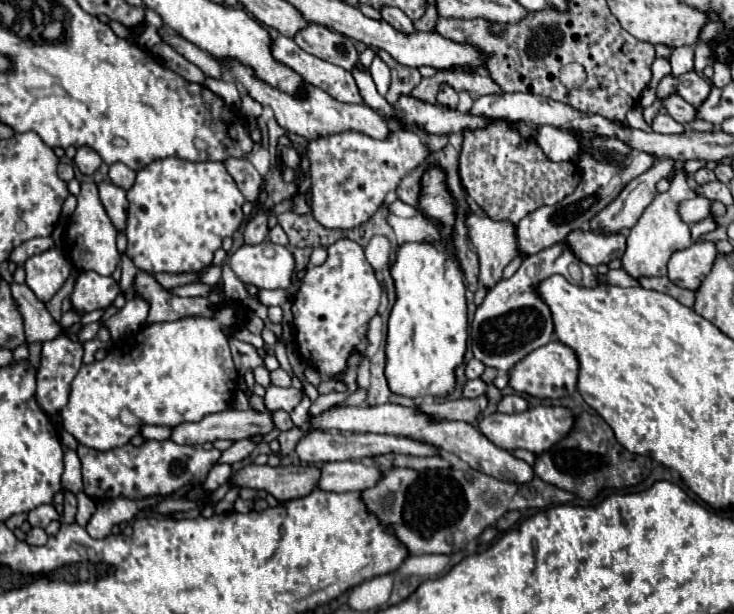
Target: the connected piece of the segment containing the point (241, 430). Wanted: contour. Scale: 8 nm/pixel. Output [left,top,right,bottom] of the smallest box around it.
[171,409,275,445]

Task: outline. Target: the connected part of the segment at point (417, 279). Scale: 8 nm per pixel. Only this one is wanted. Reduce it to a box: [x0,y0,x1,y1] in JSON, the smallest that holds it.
[385,243,467,399]

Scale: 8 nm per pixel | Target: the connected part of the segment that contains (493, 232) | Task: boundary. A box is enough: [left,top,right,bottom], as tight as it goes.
[465,209,517,287]

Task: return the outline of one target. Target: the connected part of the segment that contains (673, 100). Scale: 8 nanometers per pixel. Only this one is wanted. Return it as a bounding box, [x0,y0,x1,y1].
[663,95,697,125]

